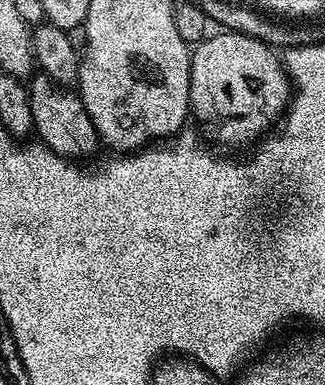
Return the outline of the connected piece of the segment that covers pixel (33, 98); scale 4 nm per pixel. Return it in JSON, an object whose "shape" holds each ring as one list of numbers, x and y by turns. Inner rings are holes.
{"shape":[[35,73,29,79,30,107,34,121,33,133,37,141,56,152,62,158,71,160,90,160,100,148,100,139,88,112,82,103,82,97,73,89,58,86,47,74]]}

